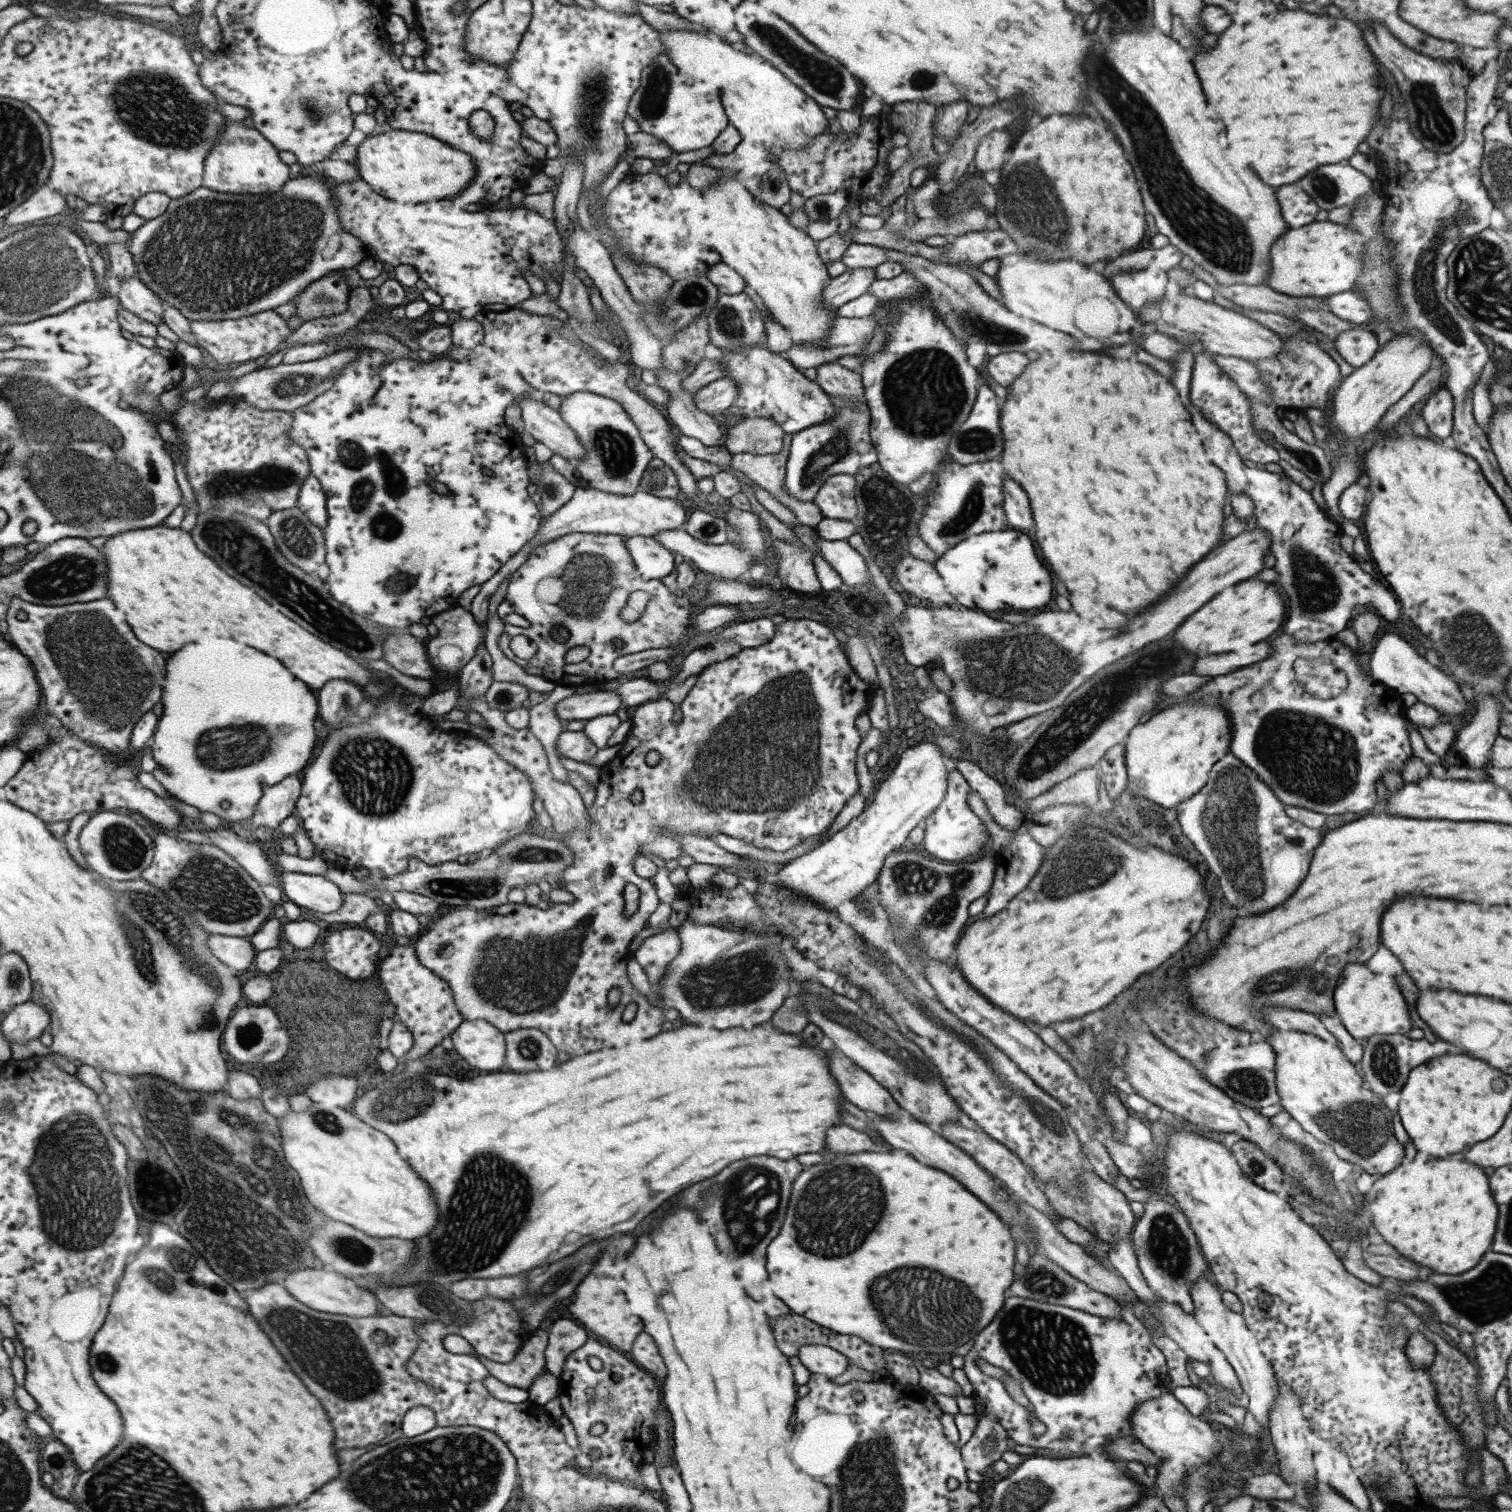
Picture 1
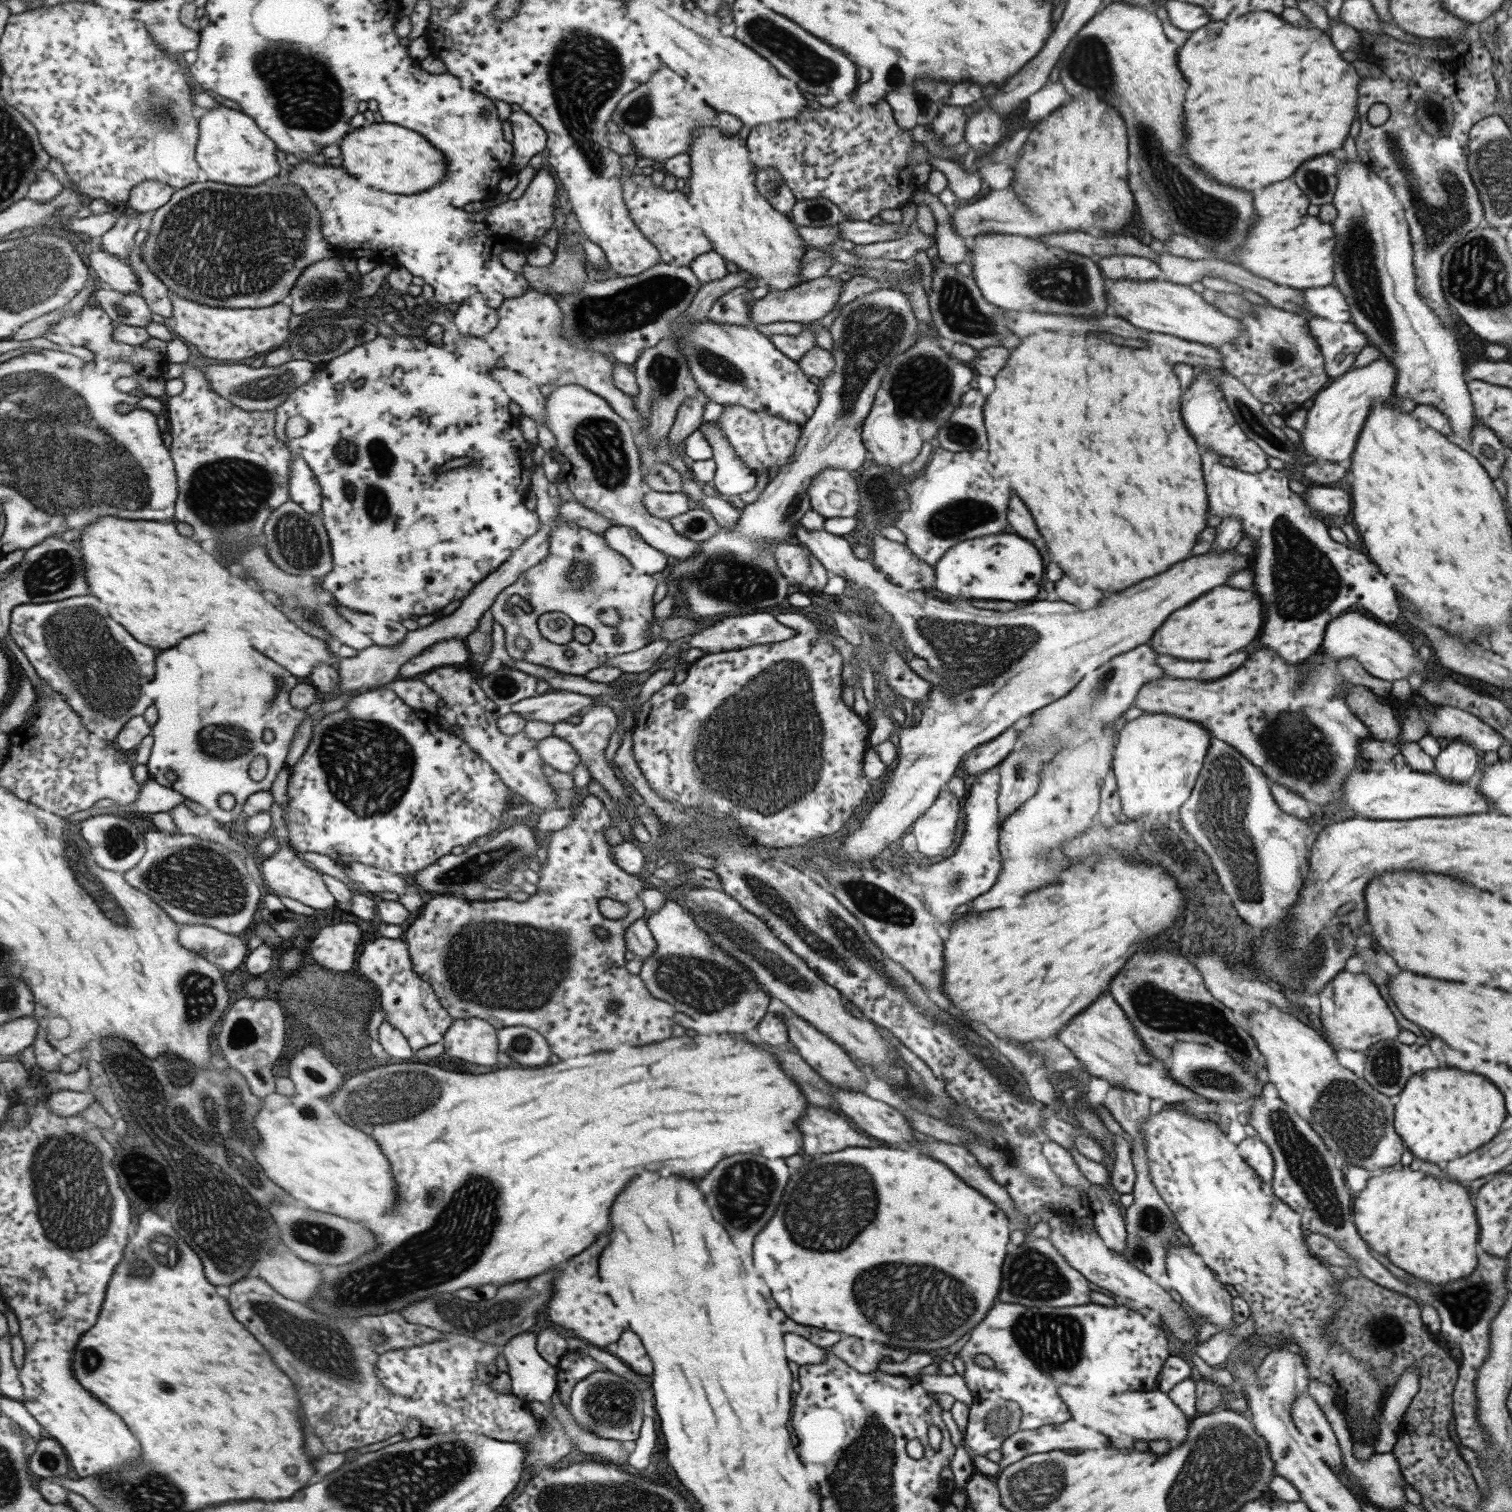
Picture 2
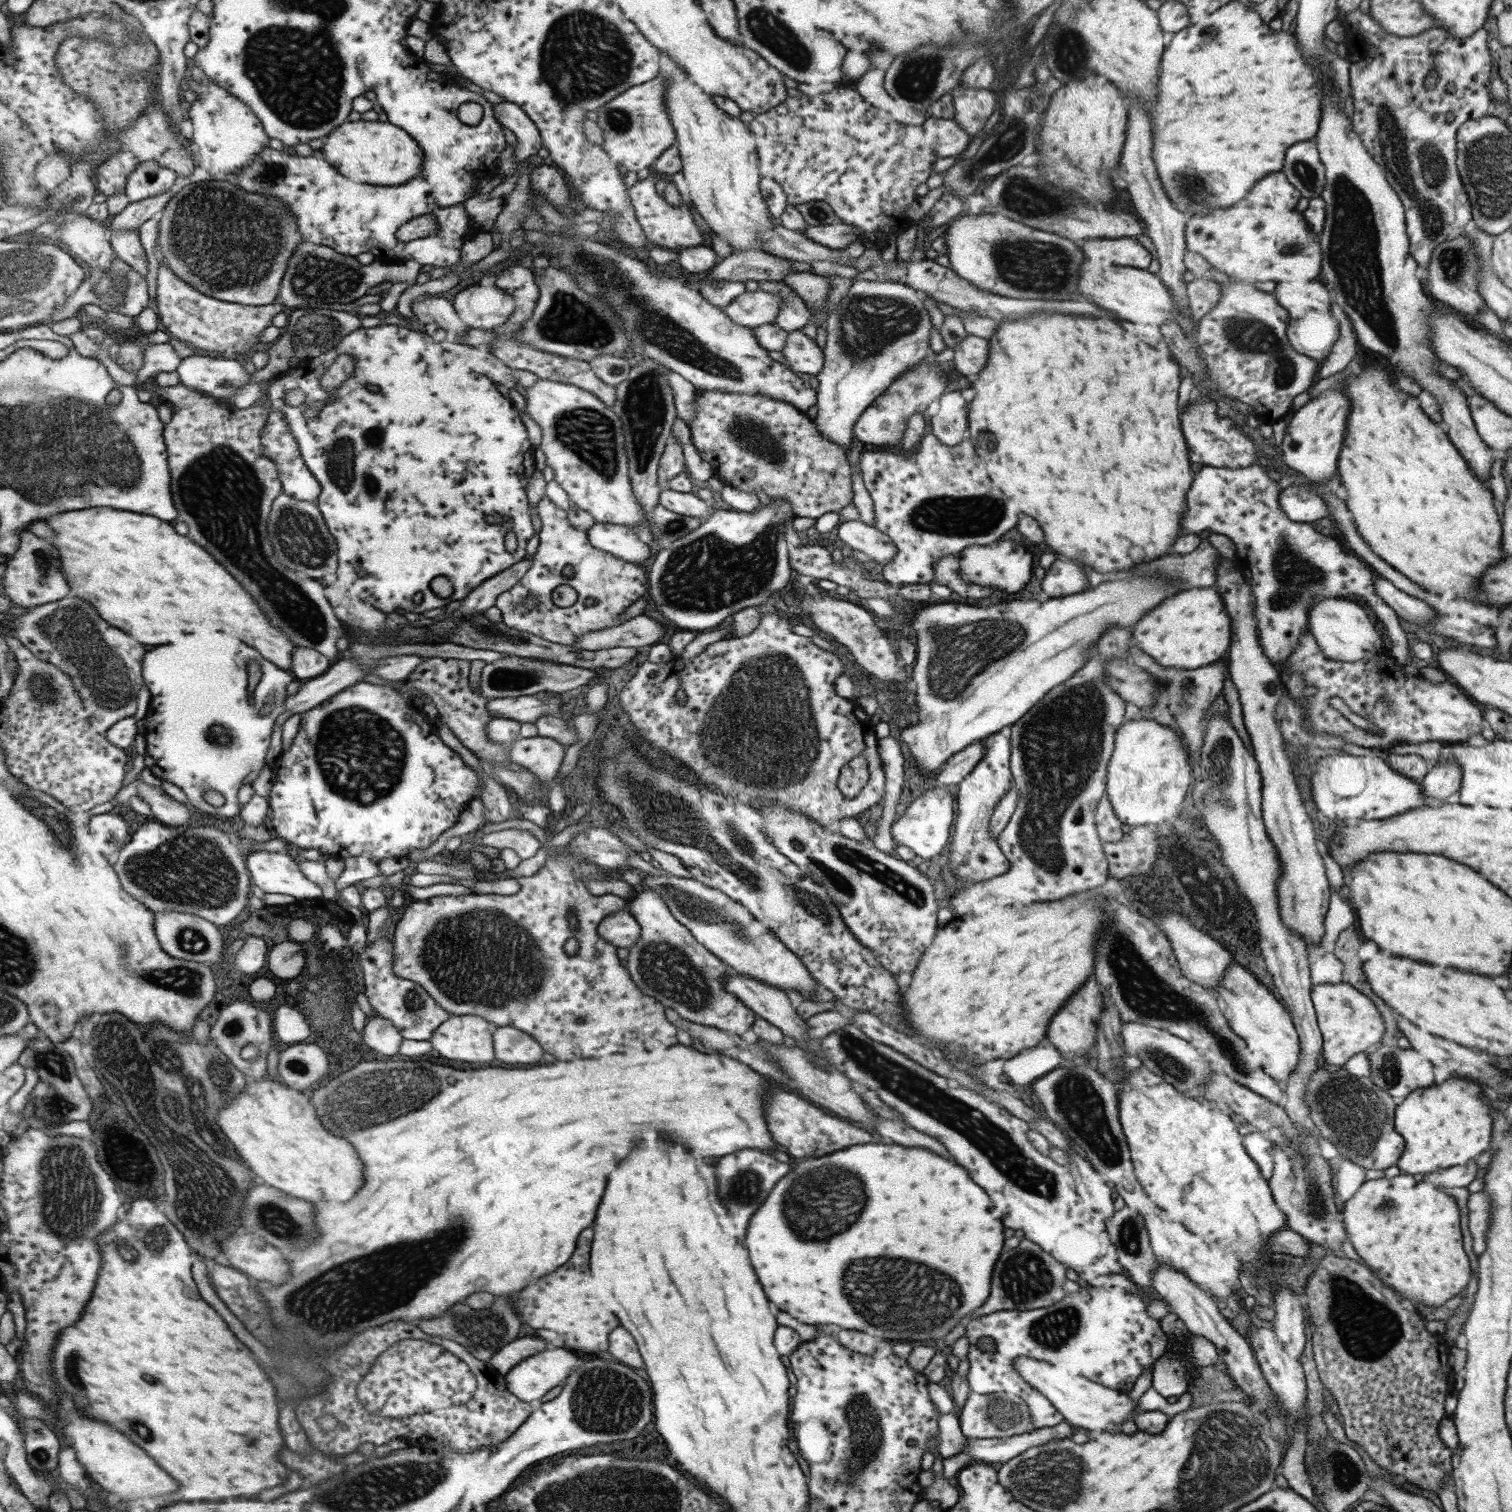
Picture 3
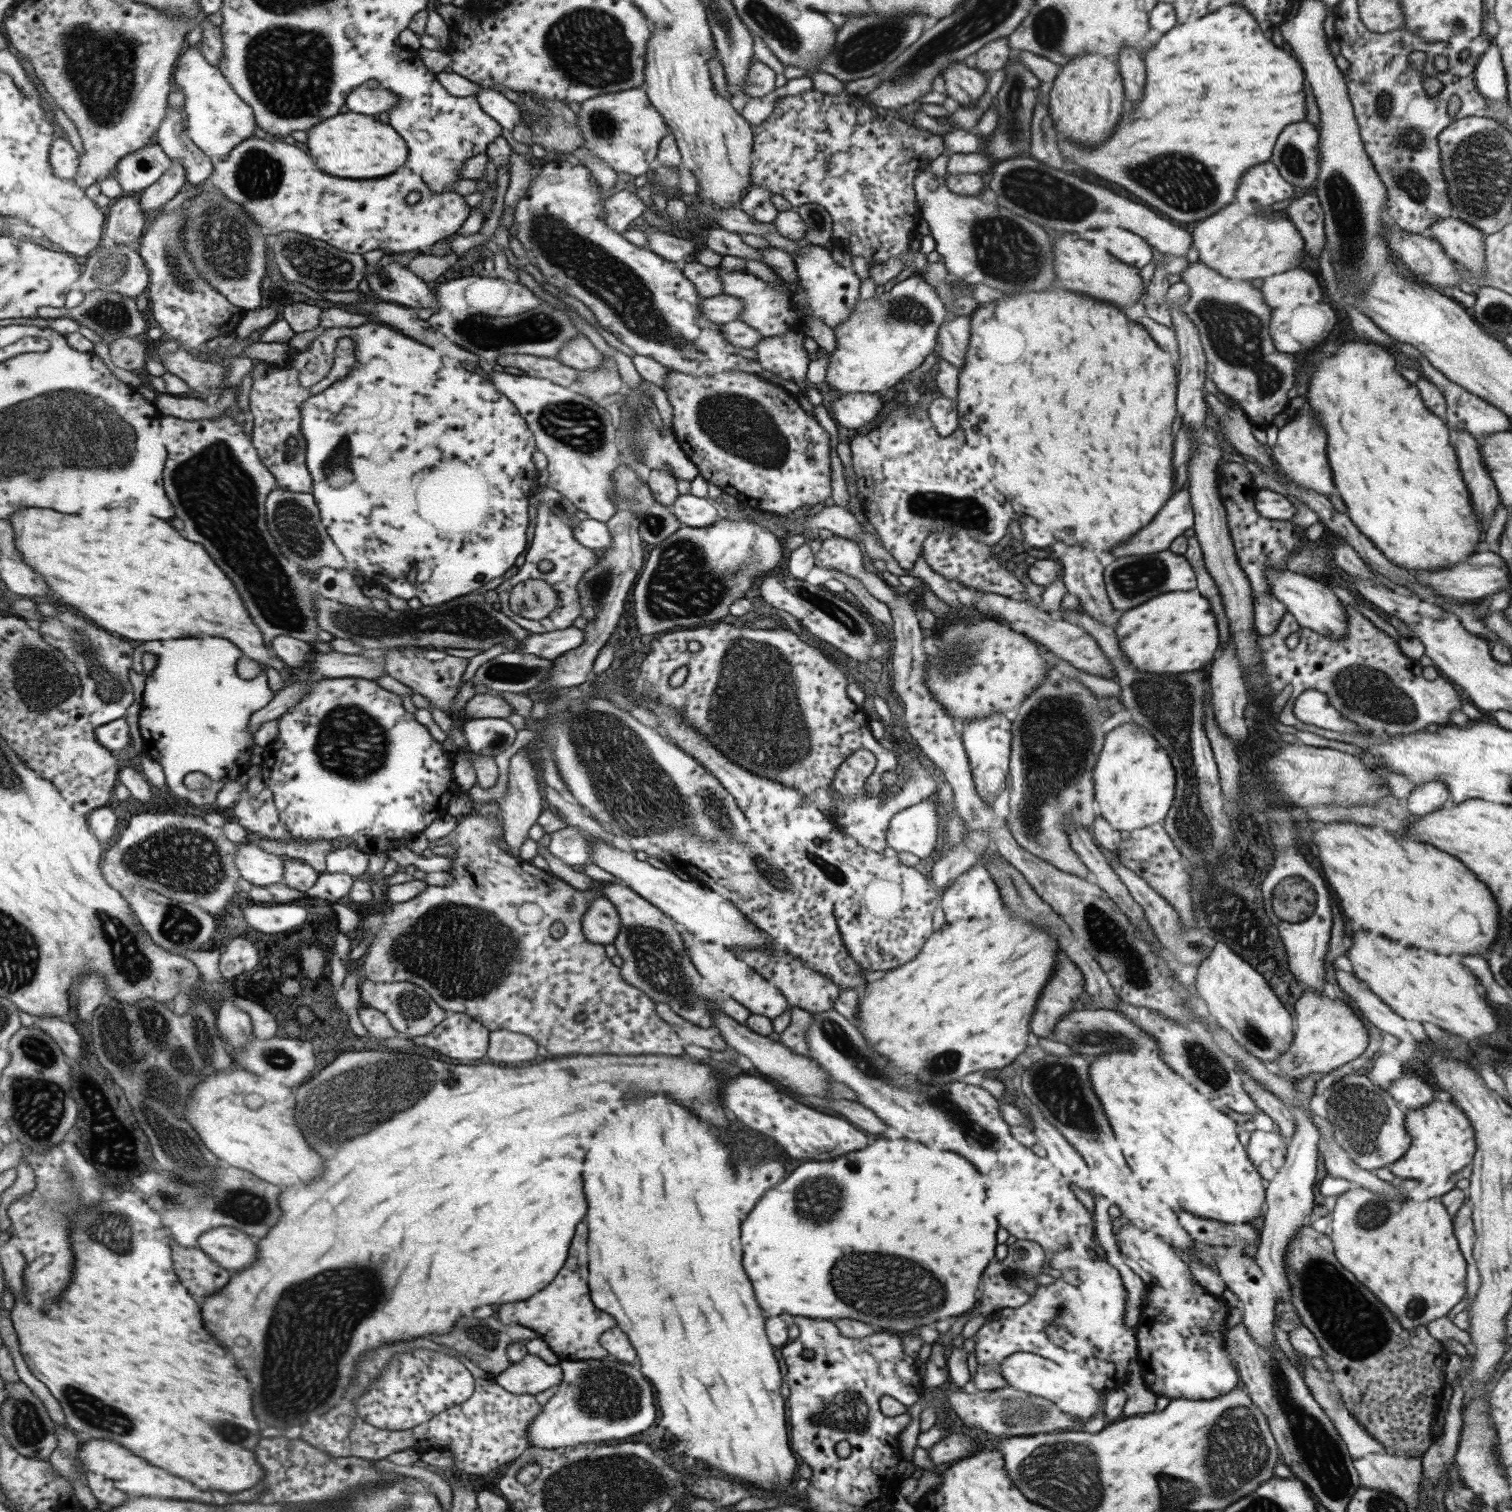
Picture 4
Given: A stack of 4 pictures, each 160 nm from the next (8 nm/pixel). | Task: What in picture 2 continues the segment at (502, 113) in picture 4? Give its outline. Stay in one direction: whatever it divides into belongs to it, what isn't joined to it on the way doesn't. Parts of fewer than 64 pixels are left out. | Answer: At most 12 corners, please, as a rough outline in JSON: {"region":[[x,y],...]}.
{"region":[[527,112],[510,114],[515,158],[522,171],[548,149],[548,133]]}

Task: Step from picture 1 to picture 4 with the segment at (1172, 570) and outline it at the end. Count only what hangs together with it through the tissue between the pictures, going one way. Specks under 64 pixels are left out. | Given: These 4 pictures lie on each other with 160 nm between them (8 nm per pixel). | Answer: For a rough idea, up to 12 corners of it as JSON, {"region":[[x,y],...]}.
{"region":[[1107,302],[969,314],[958,428],[1093,552],[1171,494],[1176,371]]}

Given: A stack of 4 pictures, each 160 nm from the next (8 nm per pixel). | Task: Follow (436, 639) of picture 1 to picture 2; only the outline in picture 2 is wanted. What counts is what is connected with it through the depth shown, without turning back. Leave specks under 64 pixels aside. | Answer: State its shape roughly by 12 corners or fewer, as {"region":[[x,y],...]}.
{"region":[[466,638],[430,646],[400,668],[401,678],[439,667],[471,664]]}

